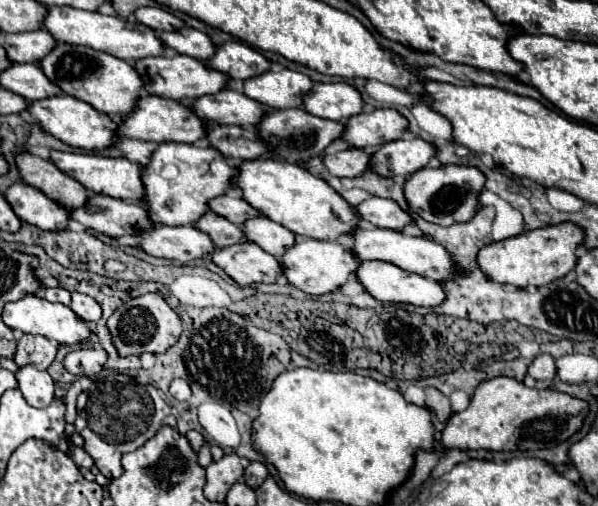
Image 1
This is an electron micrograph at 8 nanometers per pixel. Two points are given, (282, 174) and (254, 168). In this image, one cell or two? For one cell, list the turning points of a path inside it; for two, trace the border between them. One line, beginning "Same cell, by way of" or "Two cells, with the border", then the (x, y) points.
Same cell, by way of (256, 165)

